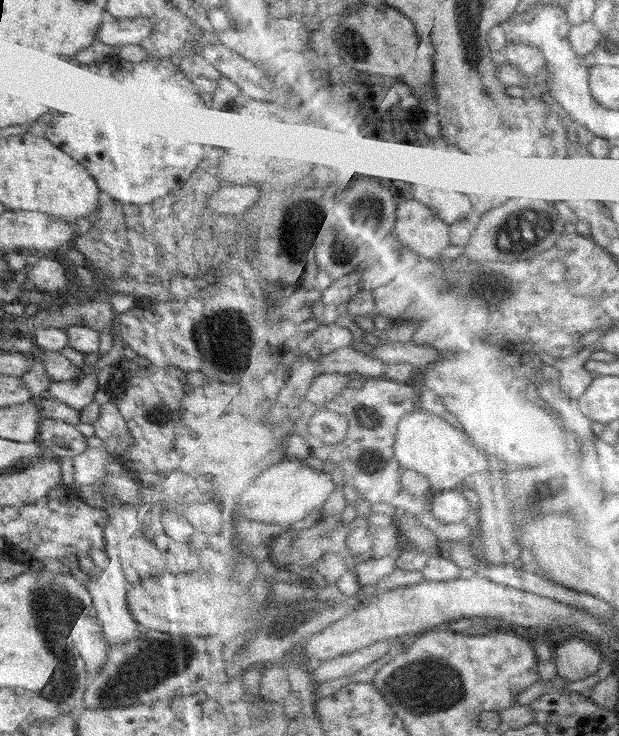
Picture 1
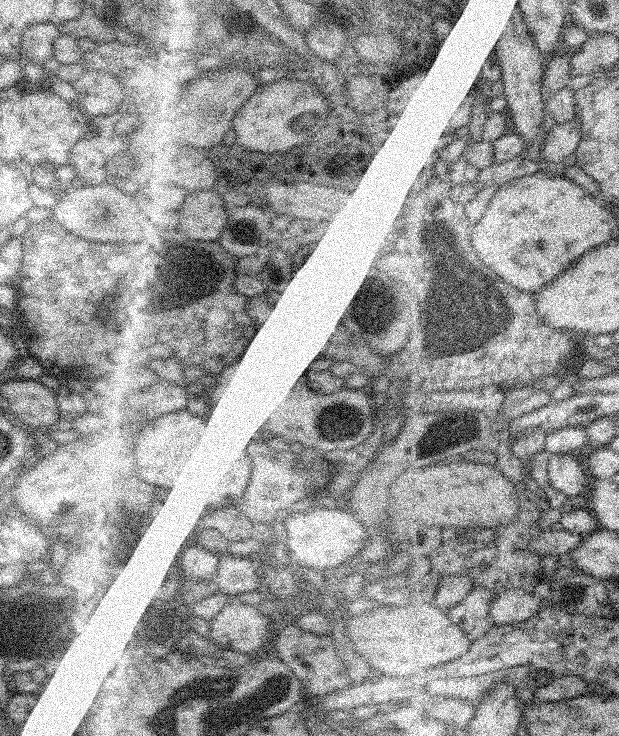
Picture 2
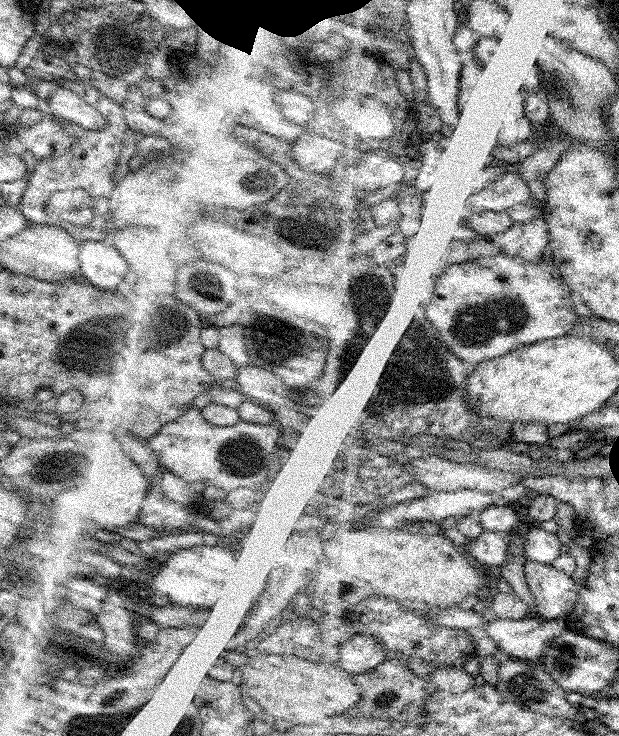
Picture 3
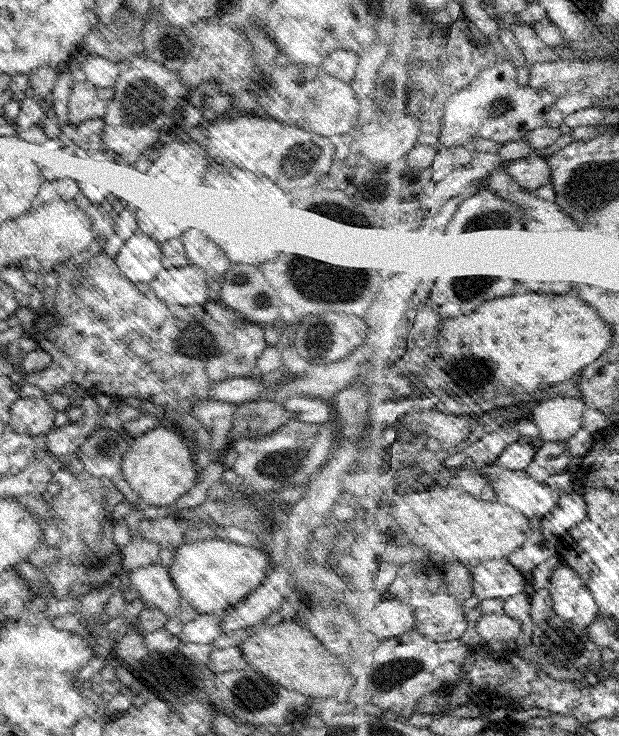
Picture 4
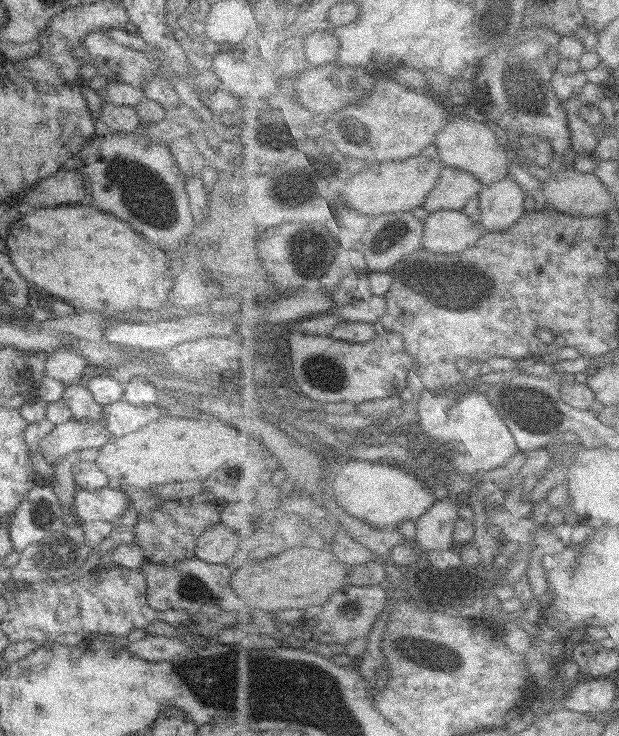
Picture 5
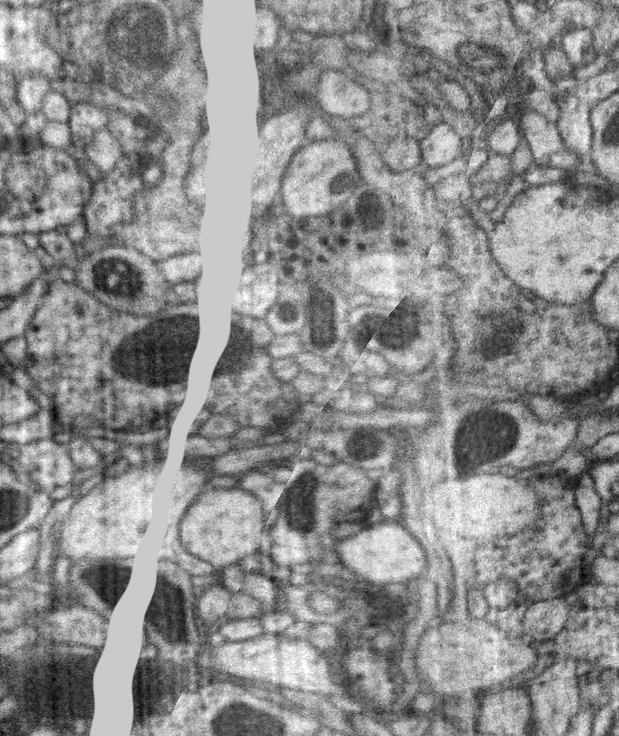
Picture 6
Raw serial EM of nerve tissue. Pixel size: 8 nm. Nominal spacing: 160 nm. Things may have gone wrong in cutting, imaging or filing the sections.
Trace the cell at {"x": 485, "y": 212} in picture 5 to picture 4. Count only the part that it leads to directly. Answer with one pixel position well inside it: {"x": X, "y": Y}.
{"x": 139, "y": 259}

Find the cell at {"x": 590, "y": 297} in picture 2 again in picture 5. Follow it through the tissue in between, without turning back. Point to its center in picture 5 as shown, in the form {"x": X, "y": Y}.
{"x": 92, "y": 262}

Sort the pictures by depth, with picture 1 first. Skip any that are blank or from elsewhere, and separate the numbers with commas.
1, 6, 2, 3, 5, 4

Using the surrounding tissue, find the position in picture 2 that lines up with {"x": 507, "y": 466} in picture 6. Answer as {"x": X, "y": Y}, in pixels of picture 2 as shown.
{"x": 471, "y": 453}

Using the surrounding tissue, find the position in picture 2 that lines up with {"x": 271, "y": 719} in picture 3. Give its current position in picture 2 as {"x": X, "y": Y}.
{"x": 367, "y": 670}

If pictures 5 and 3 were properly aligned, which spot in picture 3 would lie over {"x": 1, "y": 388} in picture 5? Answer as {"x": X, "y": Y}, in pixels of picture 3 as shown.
{"x": 596, "y": 527}

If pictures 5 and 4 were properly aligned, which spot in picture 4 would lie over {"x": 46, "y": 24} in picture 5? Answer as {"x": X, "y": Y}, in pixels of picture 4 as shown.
{"x": 609, "y": 74}

